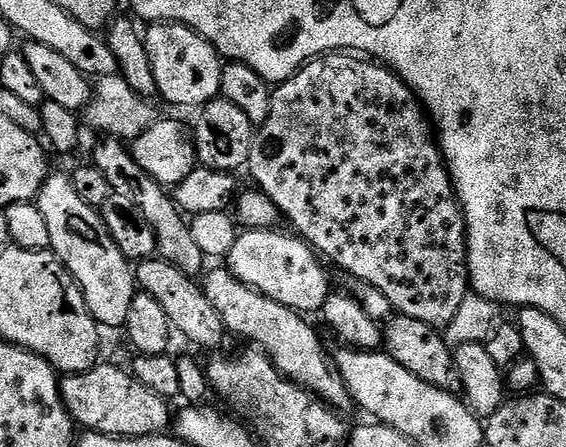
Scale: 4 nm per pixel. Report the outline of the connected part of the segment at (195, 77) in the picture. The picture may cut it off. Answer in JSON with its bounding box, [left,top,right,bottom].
[143,22,223,110]

